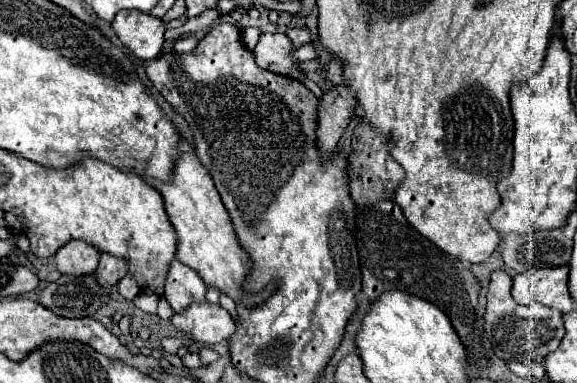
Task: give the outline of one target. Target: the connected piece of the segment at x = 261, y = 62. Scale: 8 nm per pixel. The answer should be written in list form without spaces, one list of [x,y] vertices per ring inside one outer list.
[[[263,33],[257,47],[253,49],[253,55],[257,65],[267,71],[301,77],[301,73],[297,71],[297,63],[291,59],[291,51],[293,45],[283,33]]]

